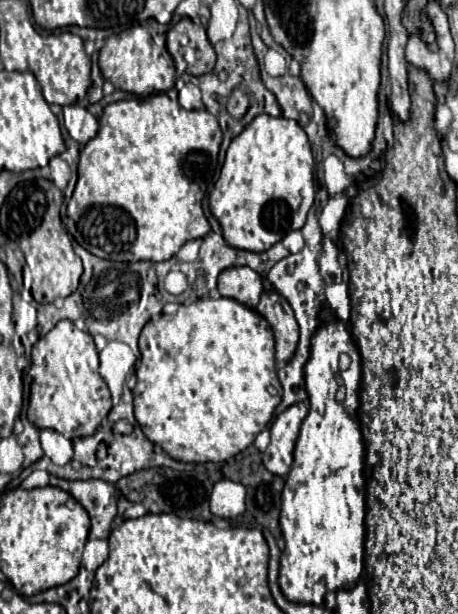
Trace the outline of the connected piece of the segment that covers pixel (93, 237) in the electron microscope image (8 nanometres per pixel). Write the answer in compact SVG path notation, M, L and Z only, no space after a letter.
M167 93L140 99L124 99L104 107L100 131L80 151L78 183L66 211L66 231L78 245L96 257L112 261L168 261L192 239L204 237L210 223L202 211L202 199L218 167L222 131L218 119L206 109L186 111Z

